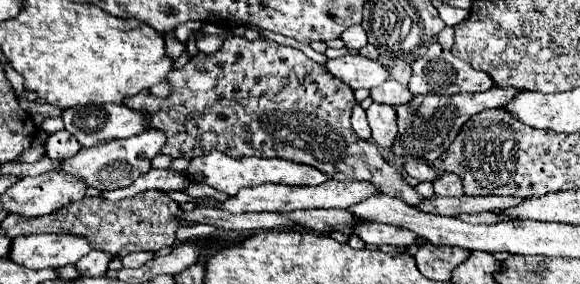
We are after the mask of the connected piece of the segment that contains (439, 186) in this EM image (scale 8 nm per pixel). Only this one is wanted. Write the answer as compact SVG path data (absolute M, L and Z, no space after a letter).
M443 173L435 183L433 183L435 195L449 195L449 197L459 197L463 193L463 183L457 175L453 173Z

